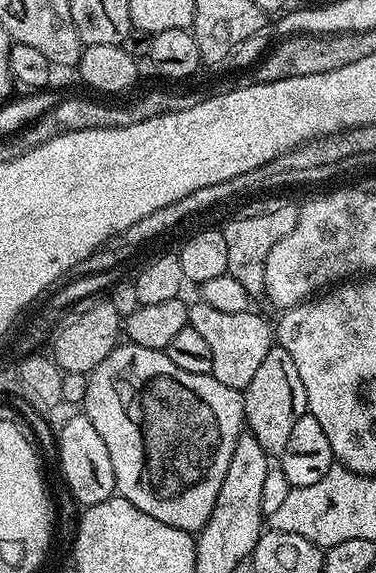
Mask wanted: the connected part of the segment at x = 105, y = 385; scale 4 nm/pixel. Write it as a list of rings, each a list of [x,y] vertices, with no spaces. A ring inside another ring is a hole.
[[[119,344],[114,351],[88,374],[88,392],[84,403],[84,413],[92,420],[92,428],[96,428],[100,440],[108,444],[108,456],[112,460],[112,472],[116,476],[116,490],[123,498],[127,498],[140,512],[148,512],[152,520],[160,520],[160,524],[172,524],[172,528],[180,528],[197,532],[204,528],[208,516],[212,516],[212,508],[216,504],[216,496],[220,492],[220,484],[224,484],[224,472],[228,472],[228,460],[232,460],[232,452],[236,448],[236,440],[244,433],[243,391],[228,388],[228,384],[220,384],[213,374],[197,374],[184,372],[184,368],[176,368],[172,360],[161,350],[140,348],[133,344]]]

